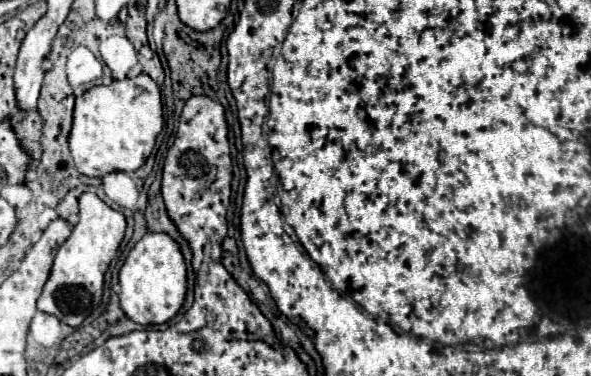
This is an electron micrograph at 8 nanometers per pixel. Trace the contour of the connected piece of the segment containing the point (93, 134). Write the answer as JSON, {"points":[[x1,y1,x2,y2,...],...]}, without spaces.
{"points":[[137,75,133,79,121,79,107,85,97,85,85,91,75,101,73,129,69,137,71,157,79,173,87,177,105,177,113,171,137,171,153,151,155,139,163,129,163,111,161,111,161,93,157,83,149,75]]}

